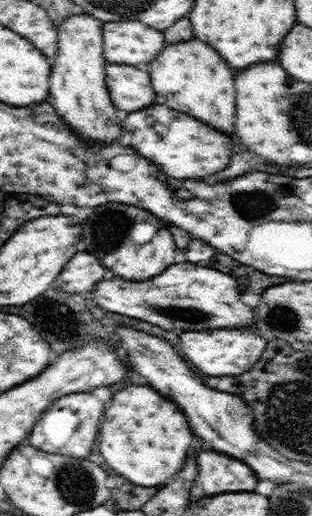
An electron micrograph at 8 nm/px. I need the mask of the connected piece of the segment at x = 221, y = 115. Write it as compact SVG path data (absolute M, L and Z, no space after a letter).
M194 38L188 41L165 44L156 59L147 65L156 103L166 103L172 109L188 113L218 131L230 133L234 115L234 73L226 61L208 43Z

